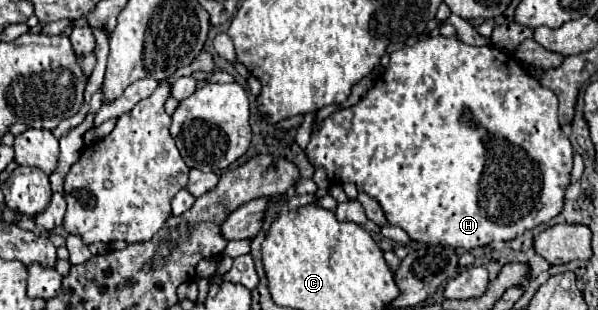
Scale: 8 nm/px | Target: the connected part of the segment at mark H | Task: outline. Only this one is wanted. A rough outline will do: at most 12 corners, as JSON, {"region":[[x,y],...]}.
{"region":[[491,44],[391,52],[309,162],[411,240],[563,210],[557,96]]}

